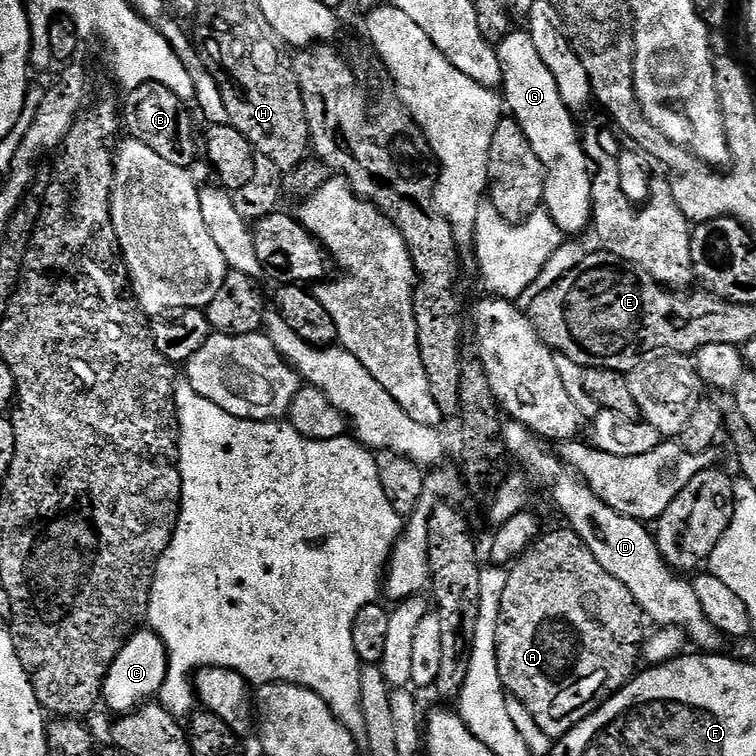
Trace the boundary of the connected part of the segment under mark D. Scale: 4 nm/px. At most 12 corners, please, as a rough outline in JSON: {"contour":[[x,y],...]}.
{"contour":[[517,420],[507,455],[552,484],[567,527],[660,628],[721,651],[692,580]]}

